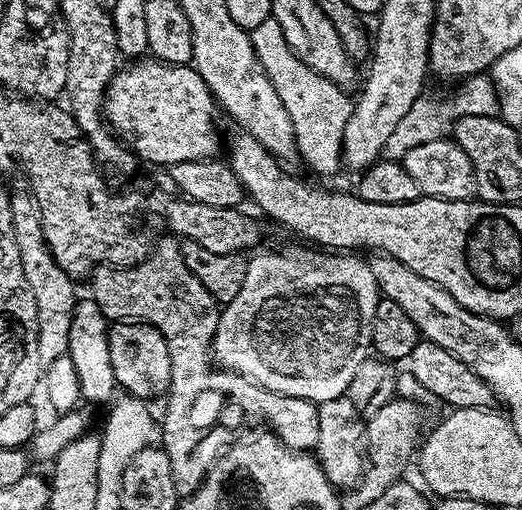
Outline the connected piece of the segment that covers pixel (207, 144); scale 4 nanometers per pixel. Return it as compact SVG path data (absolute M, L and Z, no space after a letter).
M139 59L112 77L103 102L105 120L112 133L140 162L170 167L182 161L206 161L219 149L215 130L217 102L211 89L191 65L167 65Z

